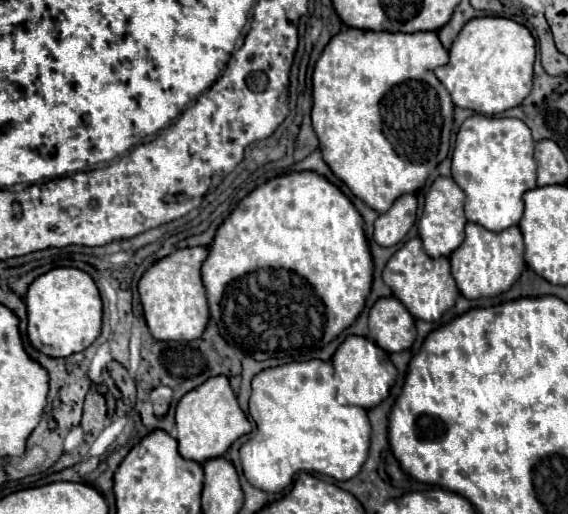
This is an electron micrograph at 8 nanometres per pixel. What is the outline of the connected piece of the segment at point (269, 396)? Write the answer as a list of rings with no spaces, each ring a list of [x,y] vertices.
[[[311,359],[303,363],[289,363],[265,369],[253,377],[253,393],[249,399],[249,413],[257,425],[257,433],[239,449],[241,465],[247,481],[267,493],[281,493],[291,485],[297,473],[321,473],[337,481],[353,479],[365,463],[369,451],[371,425],[367,411],[361,407],[345,407],[337,399],[339,377],[331,359]]]

